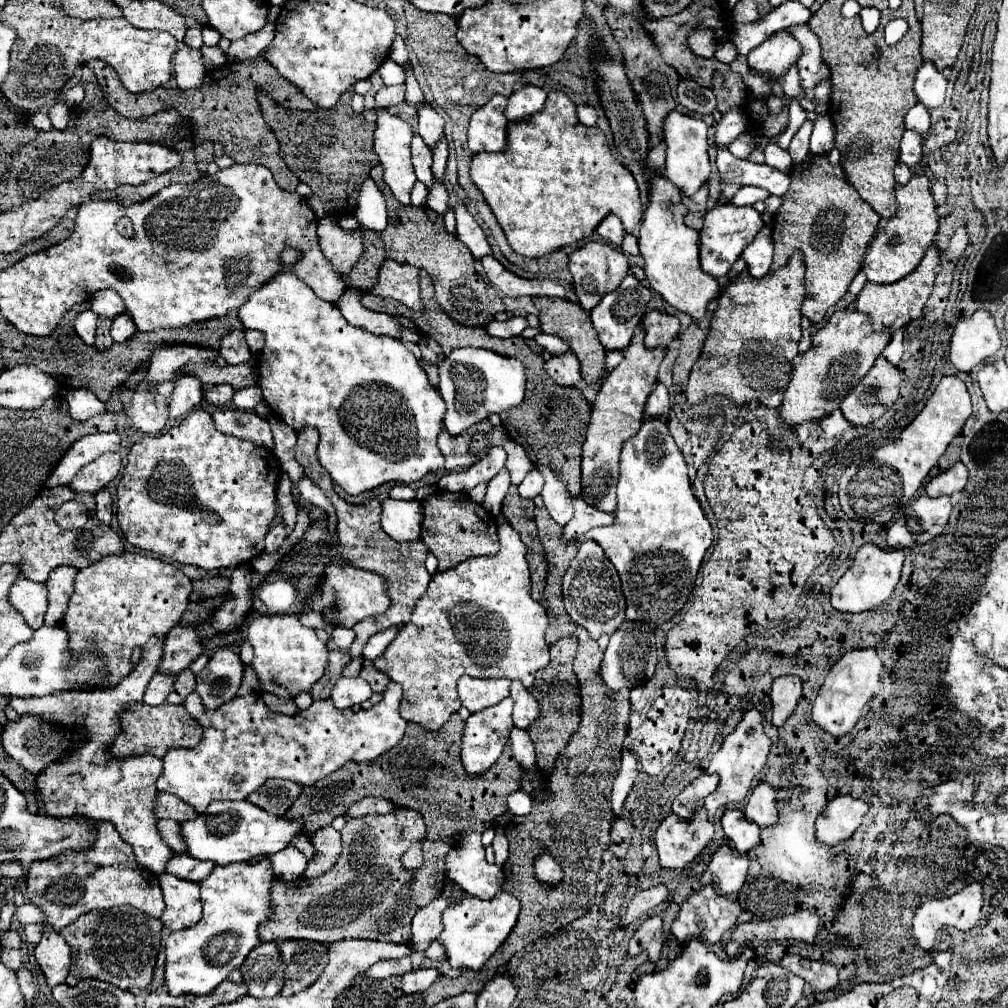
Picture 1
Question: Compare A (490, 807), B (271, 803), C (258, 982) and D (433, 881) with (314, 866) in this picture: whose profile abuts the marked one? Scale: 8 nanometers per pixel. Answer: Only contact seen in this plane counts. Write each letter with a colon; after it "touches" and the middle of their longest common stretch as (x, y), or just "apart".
A: touches (320, 828)
B: apart
C: apart
D: touches (333, 865)

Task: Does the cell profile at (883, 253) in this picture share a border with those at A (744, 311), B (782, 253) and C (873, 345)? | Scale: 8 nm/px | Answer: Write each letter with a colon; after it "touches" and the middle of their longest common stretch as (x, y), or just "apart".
A: apart
B: touches (867, 248)
C: apart

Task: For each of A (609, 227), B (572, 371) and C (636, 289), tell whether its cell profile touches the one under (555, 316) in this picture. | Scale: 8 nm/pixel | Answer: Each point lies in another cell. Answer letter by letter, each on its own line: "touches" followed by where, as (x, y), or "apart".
A: apart
B: touches (579, 362)
C: touches (597, 332)

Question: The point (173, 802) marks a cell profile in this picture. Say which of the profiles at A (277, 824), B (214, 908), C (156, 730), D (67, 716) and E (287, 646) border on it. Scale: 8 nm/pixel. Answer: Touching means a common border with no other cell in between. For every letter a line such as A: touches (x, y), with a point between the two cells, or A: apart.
A: touches (189, 819)
B: apart
C: apart
D: touches (154, 806)
E: apart

